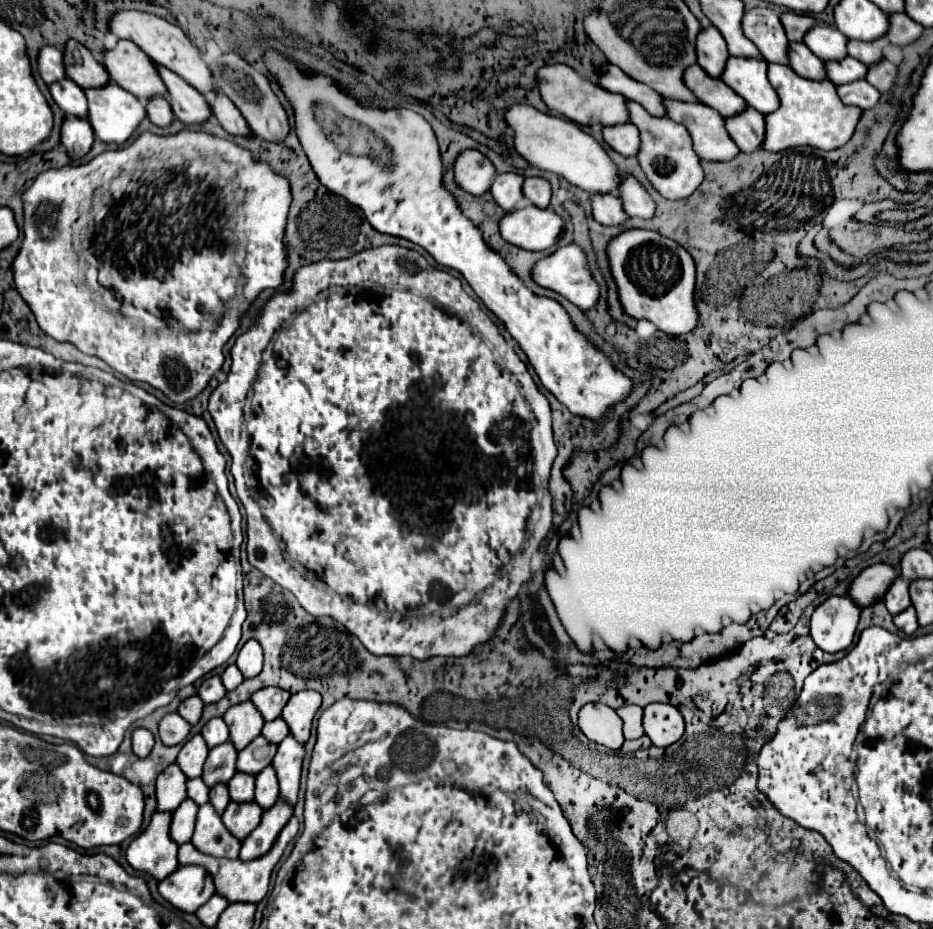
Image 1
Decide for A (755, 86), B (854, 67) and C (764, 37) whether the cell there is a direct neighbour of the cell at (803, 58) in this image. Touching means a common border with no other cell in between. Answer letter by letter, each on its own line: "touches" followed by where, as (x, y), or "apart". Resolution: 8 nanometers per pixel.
A: apart
B: touches (825, 70)
C: touches (786, 53)

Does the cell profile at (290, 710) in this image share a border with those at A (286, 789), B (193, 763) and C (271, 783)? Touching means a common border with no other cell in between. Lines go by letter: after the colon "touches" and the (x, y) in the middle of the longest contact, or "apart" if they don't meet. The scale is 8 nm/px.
A: touches (296, 739)
B: apart
C: apart

